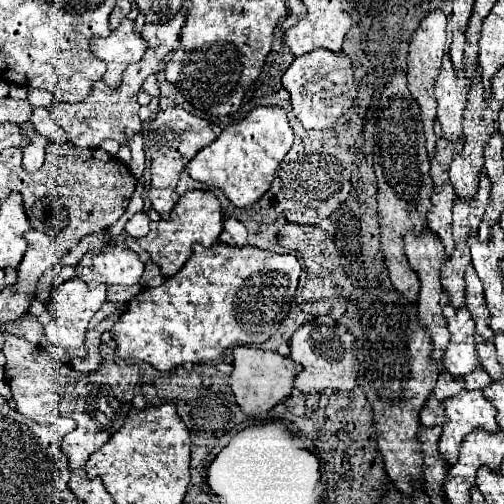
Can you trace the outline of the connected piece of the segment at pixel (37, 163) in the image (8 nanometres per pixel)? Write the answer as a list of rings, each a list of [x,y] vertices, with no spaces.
[[[25,122],[19,128],[21,128],[21,132],[25,132],[25,136],[29,136],[29,146],[21,148],[23,150],[23,166],[25,166],[27,172],[37,170],[37,168],[43,166],[43,160],[45,160],[47,138],[43,138],[41,134],[37,134],[31,122]]]

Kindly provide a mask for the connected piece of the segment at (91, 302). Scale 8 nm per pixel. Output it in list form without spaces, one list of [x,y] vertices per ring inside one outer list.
[[[71,278],[53,288],[51,302],[49,302],[49,312],[53,314],[53,320],[51,320],[49,328],[55,332],[55,338],[59,338],[59,344],[67,350],[69,356],[81,356],[81,358],[87,356],[87,350],[83,344],[85,334],[87,334],[87,324],[93,318],[93,314],[101,308],[101,304],[105,302],[105,292],[107,292],[105,284],[101,284],[97,288],[89,288],[79,278]]]

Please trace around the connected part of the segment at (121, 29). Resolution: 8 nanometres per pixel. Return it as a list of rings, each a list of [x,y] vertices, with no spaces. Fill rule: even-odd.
[[[127,18],[115,30],[111,30],[107,38],[93,36],[89,44],[91,44],[93,54],[105,60],[107,64],[103,82],[109,88],[117,88],[127,66],[133,62],[139,62],[147,50],[145,40],[141,40],[141,36],[133,32],[133,22]]]

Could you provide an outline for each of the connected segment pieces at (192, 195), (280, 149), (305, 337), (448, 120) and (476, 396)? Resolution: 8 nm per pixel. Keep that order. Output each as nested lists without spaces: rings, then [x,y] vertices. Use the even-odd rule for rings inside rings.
[[[189,190],[175,204],[171,218],[151,222],[149,234],[139,238],[137,242],[141,244],[143,250],[147,250],[151,254],[153,262],[159,264],[163,276],[173,276],[191,258],[193,244],[213,246],[213,244],[217,244],[221,230],[223,230],[223,214],[221,214],[221,204],[219,204],[217,196],[209,190]]]
[[[257,106],[241,122],[227,126],[221,136],[201,150],[189,164],[187,174],[207,186],[221,188],[231,204],[243,208],[257,202],[271,186],[275,170],[293,144],[293,130],[279,106]]]
[[[317,316],[311,322],[299,326],[291,338],[291,360],[303,366],[305,376],[297,376],[295,388],[301,392],[323,392],[325,388],[353,390],[357,378],[355,336],[347,328],[335,322],[331,316]]]
[[[445,64],[437,84],[435,84],[435,98],[437,98],[437,120],[443,130],[443,138],[449,142],[457,142],[463,138],[463,110],[467,100],[467,80],[465,70],[457,72],[453,66]]]
[[[463,390],[457,396],[445,400],[445,412],[449,422],[443,426],[439,440],[439,452],[445,456],[447,464],[457,464],[461,440],[473,430],[499,432],[495,420],[493,404],[483,396],[481,390]]]

